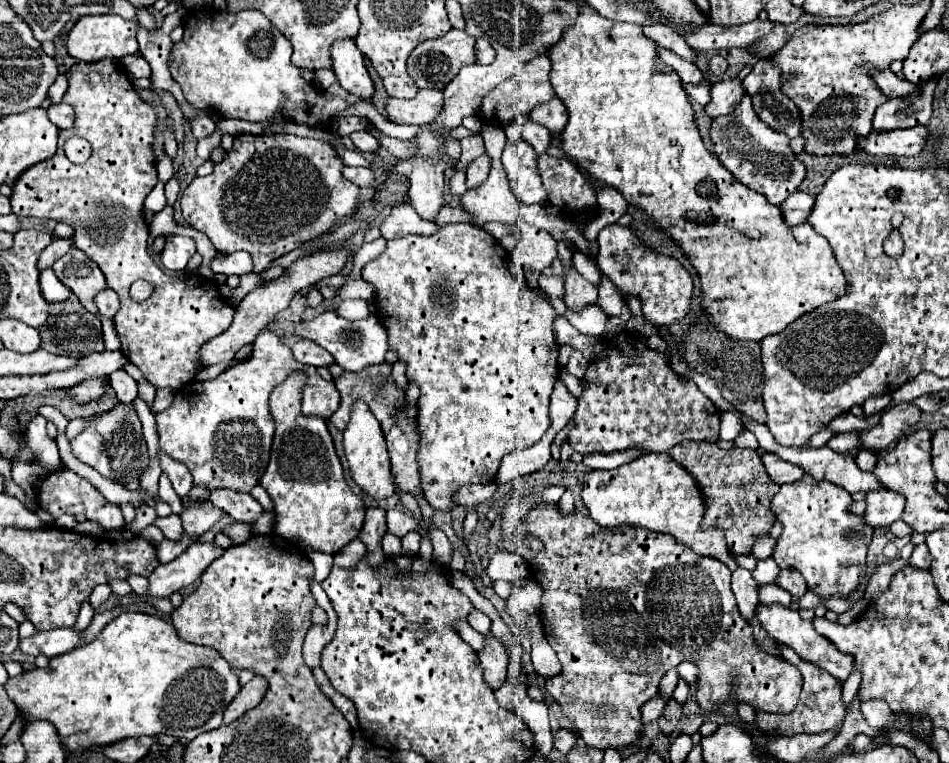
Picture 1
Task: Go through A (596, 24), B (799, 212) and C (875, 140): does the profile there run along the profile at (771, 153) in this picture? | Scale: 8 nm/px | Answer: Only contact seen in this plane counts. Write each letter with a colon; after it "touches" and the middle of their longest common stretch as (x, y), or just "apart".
A: touches (742, 181)
B: touches (789, 196)
C: apart

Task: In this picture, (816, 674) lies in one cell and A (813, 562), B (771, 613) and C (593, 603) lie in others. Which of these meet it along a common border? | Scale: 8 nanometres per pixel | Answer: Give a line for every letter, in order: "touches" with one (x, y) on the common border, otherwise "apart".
A: apart
B: touches (812, 662)
C: touches (799, 694)

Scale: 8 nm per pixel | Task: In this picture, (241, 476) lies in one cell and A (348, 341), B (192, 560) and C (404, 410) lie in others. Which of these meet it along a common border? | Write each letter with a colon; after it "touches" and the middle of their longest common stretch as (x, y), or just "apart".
A: touches (273, 332)
B: apart
C: touches (339, 399)

